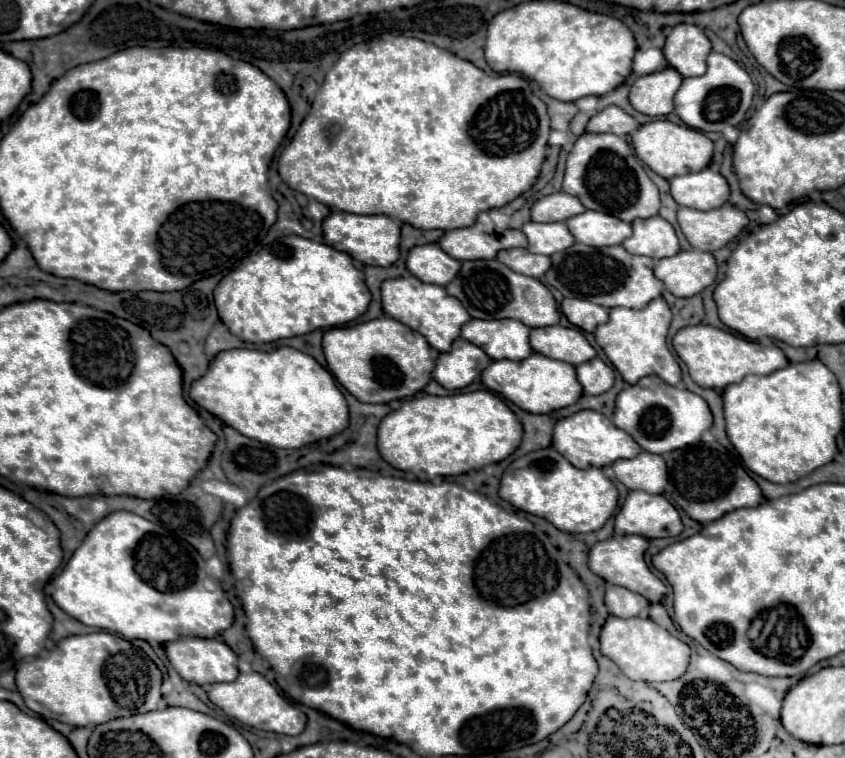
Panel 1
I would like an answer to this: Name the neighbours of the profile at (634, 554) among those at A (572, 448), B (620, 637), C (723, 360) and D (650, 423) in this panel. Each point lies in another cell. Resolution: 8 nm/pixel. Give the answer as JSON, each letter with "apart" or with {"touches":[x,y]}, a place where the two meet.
{"A":"apart","B":"apart","C":"apart","D":"apart"}

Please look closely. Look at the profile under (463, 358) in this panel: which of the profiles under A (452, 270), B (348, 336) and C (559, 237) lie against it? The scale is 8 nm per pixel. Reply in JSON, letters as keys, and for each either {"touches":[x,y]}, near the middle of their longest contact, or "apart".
{"A":"apart","B":{"touches":[433,367]},"C":"apart"}

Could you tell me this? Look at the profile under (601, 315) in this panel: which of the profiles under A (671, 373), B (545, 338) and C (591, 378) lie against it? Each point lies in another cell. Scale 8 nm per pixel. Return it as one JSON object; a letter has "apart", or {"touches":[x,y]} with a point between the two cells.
{"A":{"touches":[604,322]},"B":{"touches":[575,327]},"C":"apart"}

